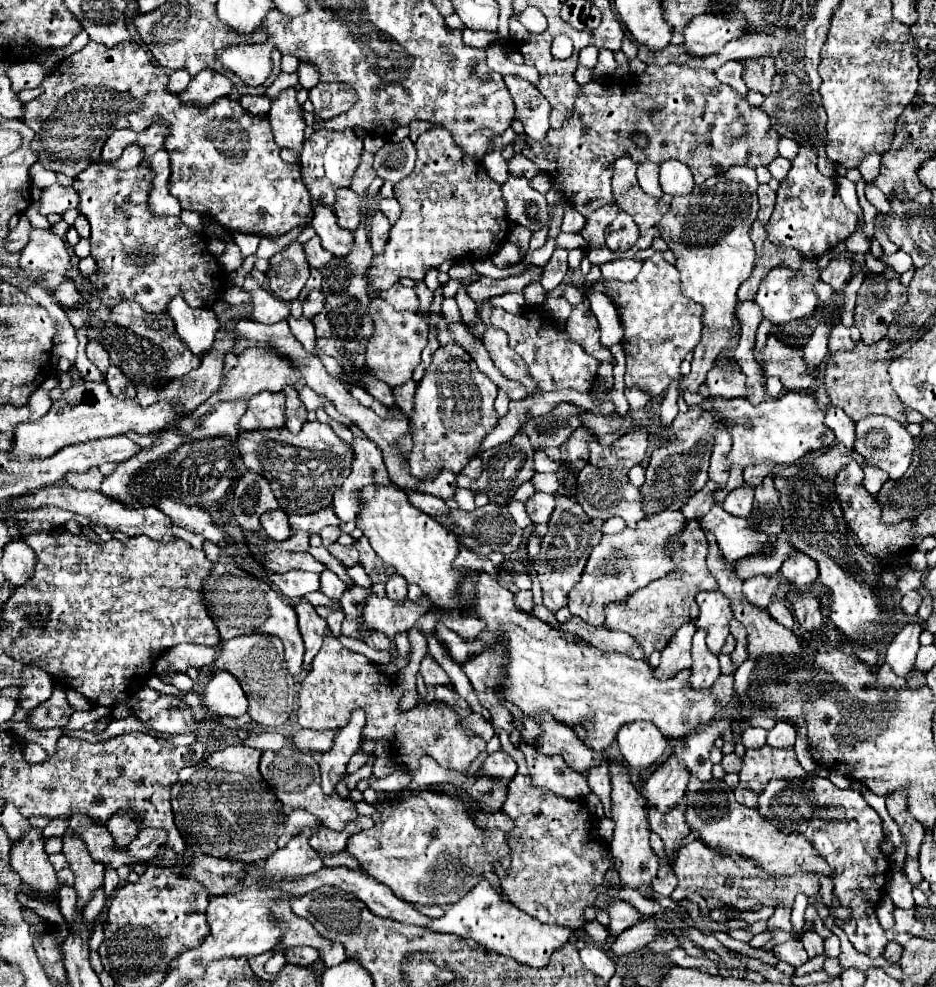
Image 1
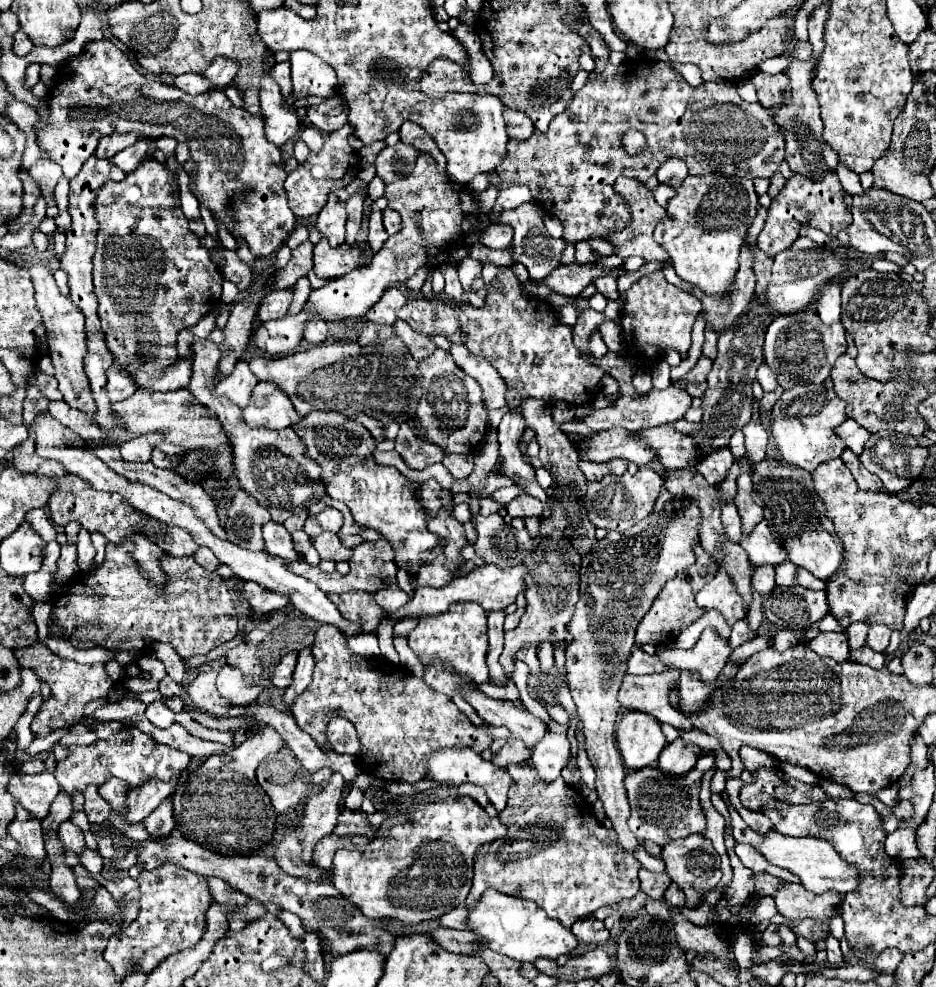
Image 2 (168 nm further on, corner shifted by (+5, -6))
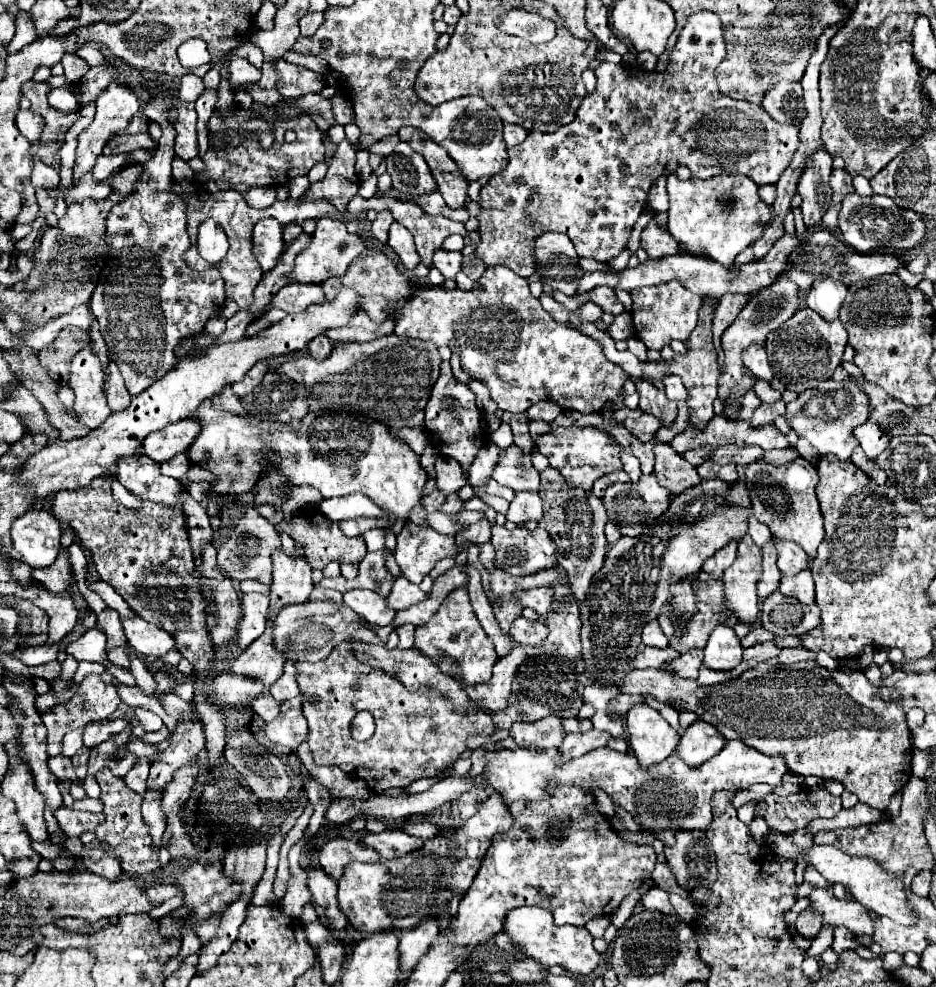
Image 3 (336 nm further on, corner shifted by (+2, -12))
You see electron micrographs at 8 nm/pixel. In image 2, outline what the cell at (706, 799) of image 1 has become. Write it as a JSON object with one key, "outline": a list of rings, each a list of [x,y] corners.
{"outline":[[[766,831],[762,833],[762,843],[754,847],[764,859],[772,865],[778,865],[782,869],[788,869],[794,873],[800,883],[812,891],[812,893],[824,893],[824,891],[838,891],[838,893],[848,893],[856,891],[858,887],[858,871],[850,863],[846,863],[828,841],[818,839],[818,837],[790,837],[782,835],[778,831]]]}

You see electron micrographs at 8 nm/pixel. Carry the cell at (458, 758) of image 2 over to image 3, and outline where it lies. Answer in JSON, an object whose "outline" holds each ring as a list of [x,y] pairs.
{"outline":[[[727,741],[727,745],[715,755],[711,757],[711,761],[705,761],[701,767],[689,767],[685,765],[685,761],[681,761],[679,757],[669,755],[667,759],[663,759],[661,763],[655,763],[647,769],[643,769],[635,757],[635,753],[625,751],[613,751],[609,747],[603,749],[593,749],[573,761],[563,761],[559,763],[559,749],[547,749],[547,751],[539,751],[535,747],[517,747],[517,749],[503,749],[503,751],[489,751],[489,763],[487,763],[487,771],[489,771],[489,781],[491,781],[491,789],[501,793],[509,803],[513,801],[539,801],[539,799],[547,799],[551,797],[551,787],[563,787],[563,785],[577,785],[577,787],[587,787],[589,791],[593,789],[601,789],[603,793],[607,793],[615,805],[621,805],[627,813],[633,815],[633,819],[641,825],[643,831],[655,833],[659,841],[663,841],[665,845],[673,845],[675,843],[675,833],[679,829],[705,829],[711,823],[711,801],[713,801],[713,793],[721,791],[721,789],[731,789],[731,785],[735,785],[737,791],[741,789],[749,789],[755,783],[769,783],[773,787],[781,785],[783,775],[789,771],[787,763],[783,757],[769,757],[763,755],[761,751],[747,747],[741,741]]]}

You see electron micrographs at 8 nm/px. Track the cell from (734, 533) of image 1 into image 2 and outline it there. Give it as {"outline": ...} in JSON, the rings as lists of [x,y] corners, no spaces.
{"outline":[[[766,519],[760,521],[752,533],[742,535],[738,545],[742,545],[742,549],[748,553],[748,559],[754,567],[778,565],[788,559],[784,547],[780,547],[780,543],[776,543],[776,539],[772,539]]]}

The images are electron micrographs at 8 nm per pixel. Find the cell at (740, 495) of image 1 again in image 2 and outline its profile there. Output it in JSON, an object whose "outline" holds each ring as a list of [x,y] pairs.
{"outline":[[[726,503],[722,505],[722,525],[724,525],[724,531],[726,535],[736,541],[740,537],[740,529],[742,529],[742,521],[740,521],[740,515],[738,515],[738,509],[734,503]]]}

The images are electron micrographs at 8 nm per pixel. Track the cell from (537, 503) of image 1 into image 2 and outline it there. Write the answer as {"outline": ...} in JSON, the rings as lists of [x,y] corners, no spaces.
{"outline":[[[522,495],[522,497],[516,497],[514,501],[510,501],[506,511],[508,511],[510,517],[520,517],[520,519],[534,517],[534,515],[538,517],[542,513],[542,503],[536,497]]]}

